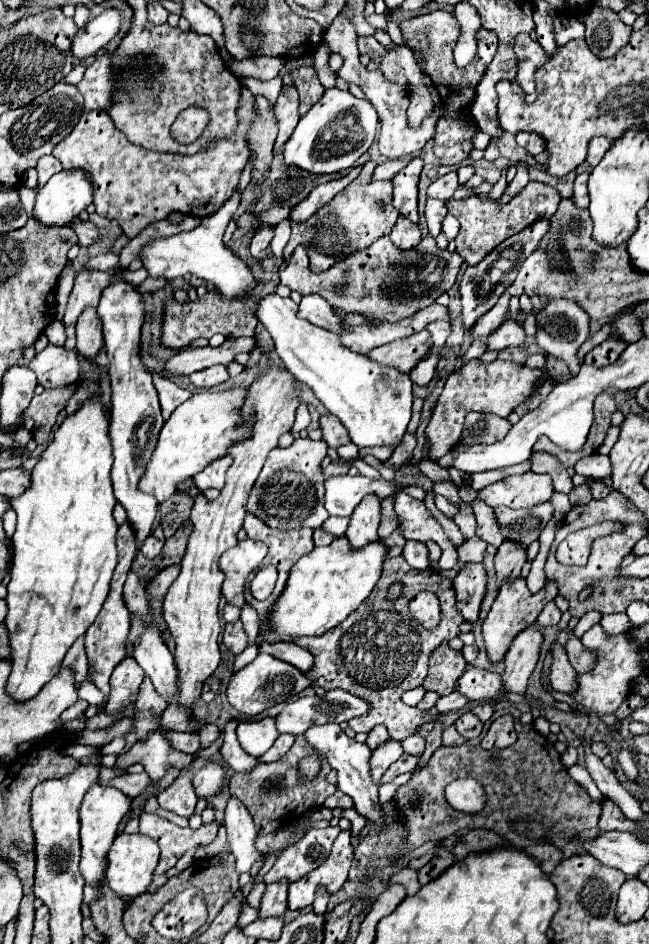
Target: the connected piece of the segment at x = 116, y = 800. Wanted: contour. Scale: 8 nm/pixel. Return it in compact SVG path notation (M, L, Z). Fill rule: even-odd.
M95 784L85 794L81 808L79 808L79 824L81 824L81 874L85 876L87 884L93 888L99 886L101 876L105 876L105 854L115 840L115 832L123 816L131 808L131 798L121 794L117 788L105 788Z

